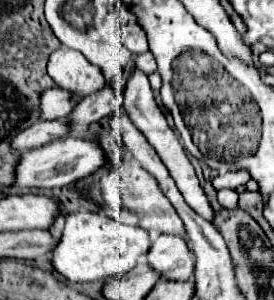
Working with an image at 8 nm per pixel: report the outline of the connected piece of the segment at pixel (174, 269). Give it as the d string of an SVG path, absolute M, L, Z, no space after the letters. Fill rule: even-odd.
M163 234L151 244L147 260L153 268L163 272L167 280L189 280L195 270L195 256L181 236Z

